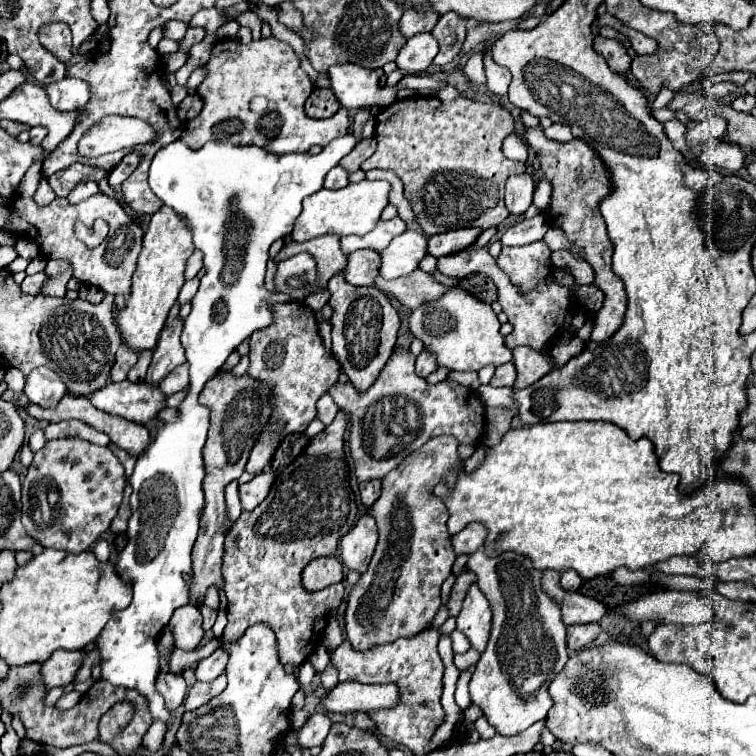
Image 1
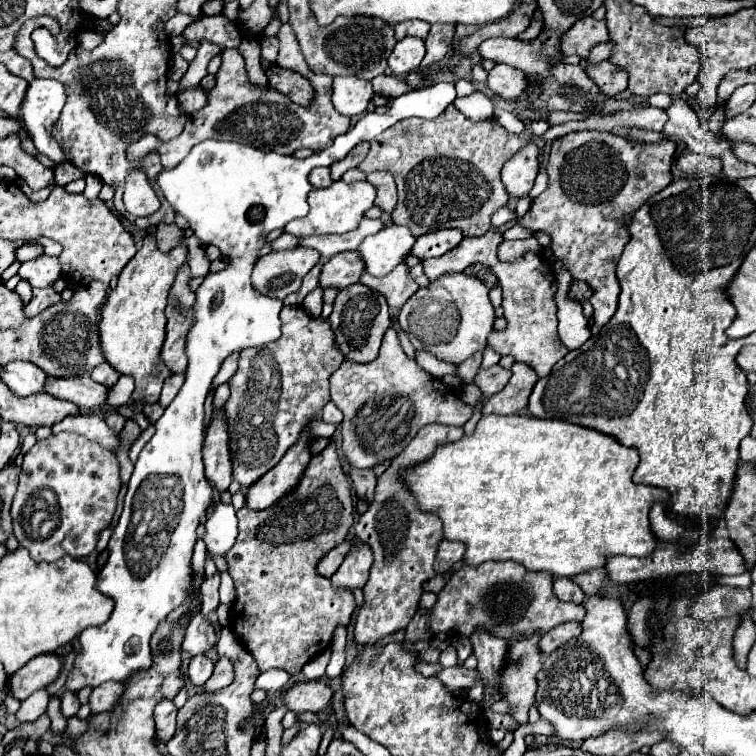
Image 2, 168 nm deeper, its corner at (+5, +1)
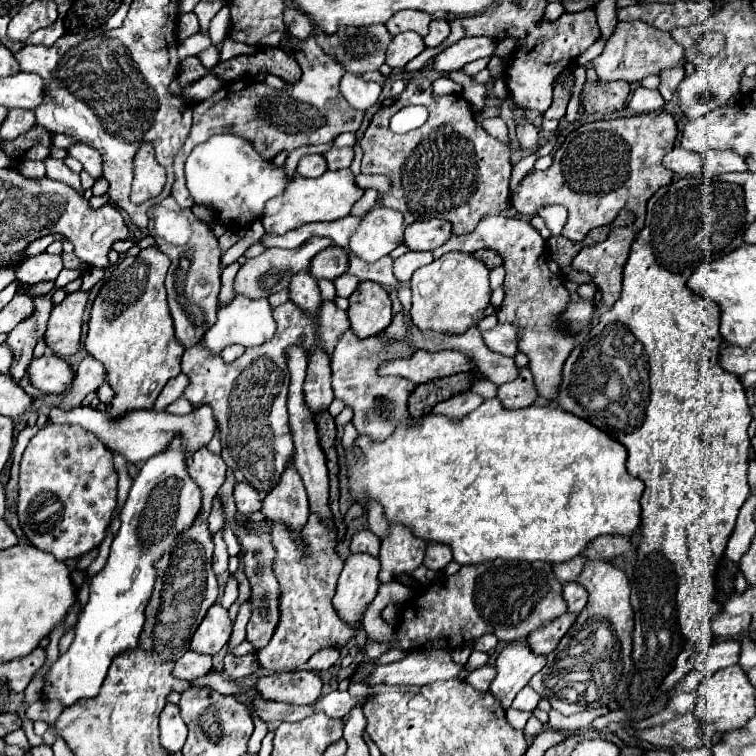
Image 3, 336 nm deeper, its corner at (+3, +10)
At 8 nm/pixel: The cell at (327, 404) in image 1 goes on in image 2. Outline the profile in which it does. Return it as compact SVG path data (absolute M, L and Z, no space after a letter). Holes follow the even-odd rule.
M328 401L326 405L324 405L324 413L322 413L322 419L326 421L326 423L340 423L342 421L342 413L334 407L334 403L332 401Z

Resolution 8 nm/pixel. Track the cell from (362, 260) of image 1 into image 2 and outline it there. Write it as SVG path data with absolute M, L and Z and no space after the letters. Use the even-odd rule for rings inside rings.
M344 251L340 255L334 255L322 265L320 271L320 287L336 287L346 289L354 283L358 283L360 275L364 273L364 261L356 251Z

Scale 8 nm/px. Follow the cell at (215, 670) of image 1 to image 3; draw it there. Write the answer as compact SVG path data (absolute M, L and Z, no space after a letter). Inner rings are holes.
M190 650L174 666L174 676L184 678L184 680L194 680L200 676L206 676L210 670L212 670L212 656Z

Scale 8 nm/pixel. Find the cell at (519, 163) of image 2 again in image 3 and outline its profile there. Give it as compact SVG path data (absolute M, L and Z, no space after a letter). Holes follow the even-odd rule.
M516 108L514 112L516 120L518 120L518 142L520 142L520 150L524 152L534 152L540 146L540 132L534 124L524 120L524 110Z

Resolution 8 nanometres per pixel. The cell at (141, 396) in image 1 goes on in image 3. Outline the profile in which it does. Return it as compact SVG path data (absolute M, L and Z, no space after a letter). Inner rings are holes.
M50 352L30 362L28 374L36 388L40 388L42 392L50 392L50 394L66 392L76 380L72 366L66 360L52 356Z

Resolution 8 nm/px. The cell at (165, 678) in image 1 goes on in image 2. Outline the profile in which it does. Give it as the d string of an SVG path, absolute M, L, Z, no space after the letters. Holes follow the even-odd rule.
M160 701L154 711L154 721L156 721L156 741L166 745L168 739L176 735L176 705L172 701Z

